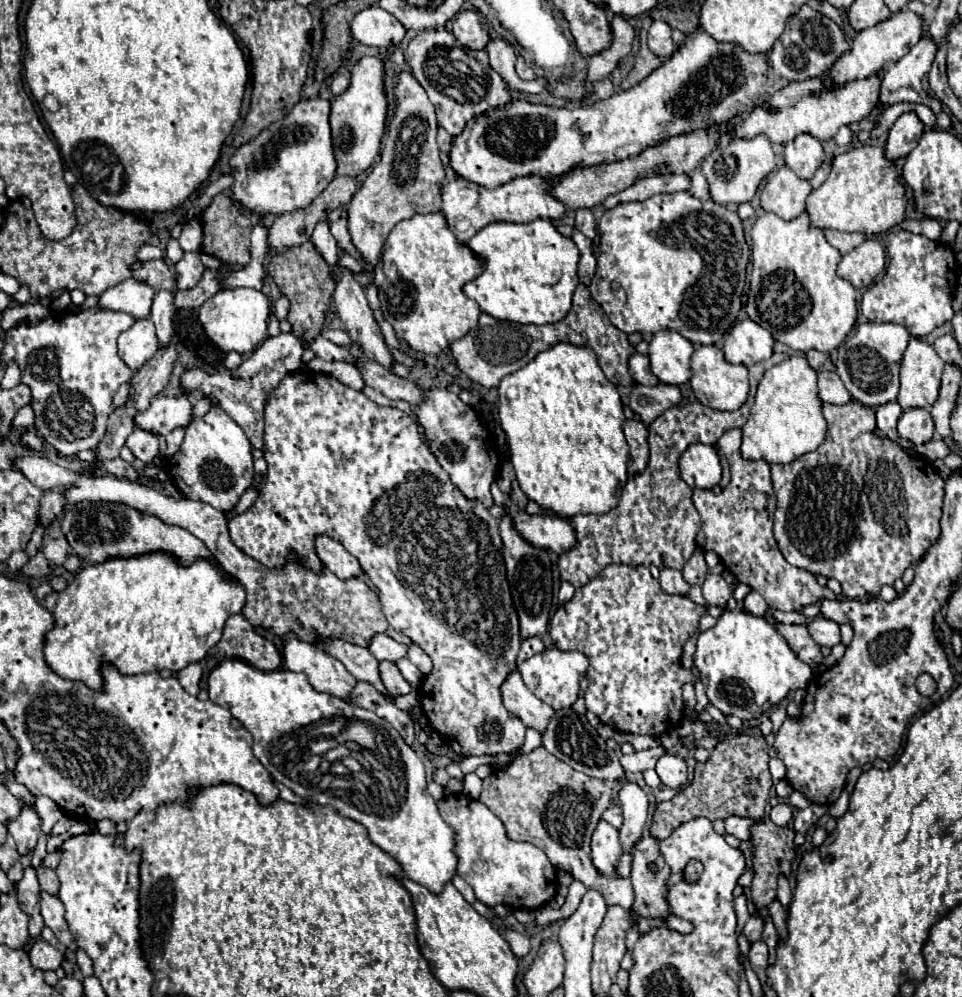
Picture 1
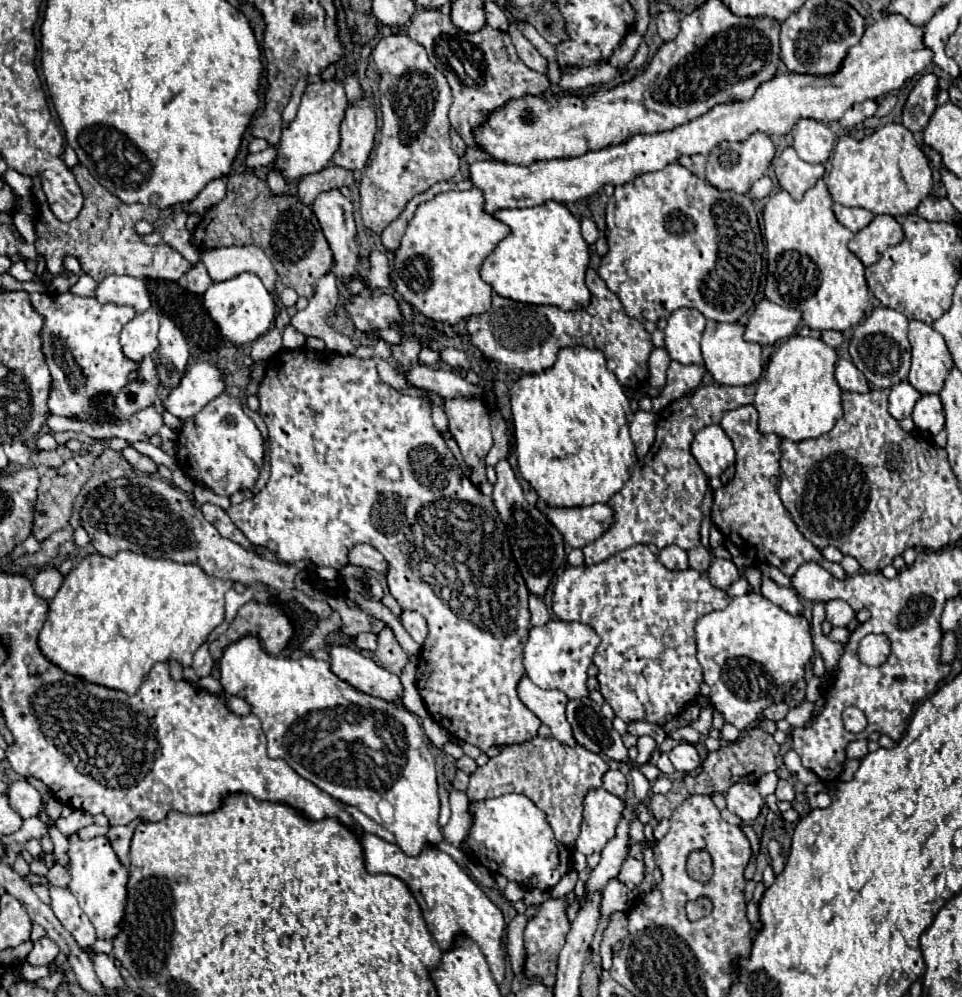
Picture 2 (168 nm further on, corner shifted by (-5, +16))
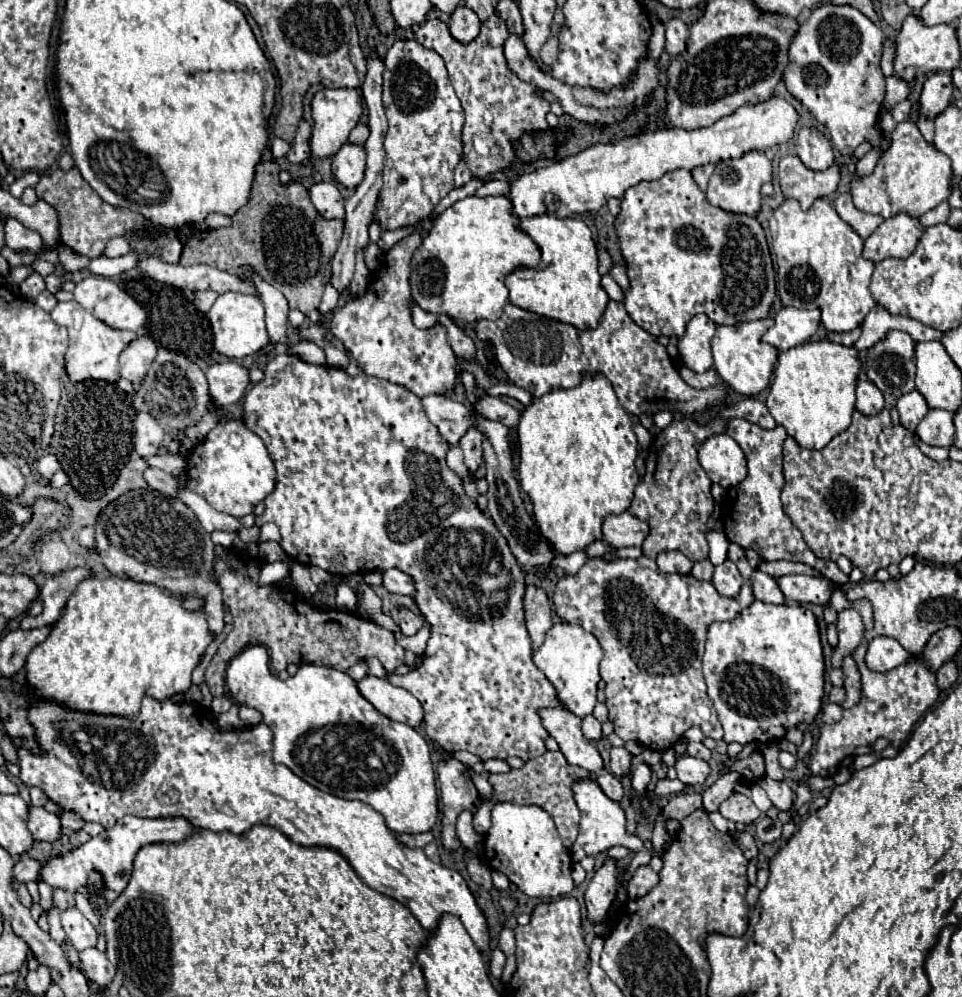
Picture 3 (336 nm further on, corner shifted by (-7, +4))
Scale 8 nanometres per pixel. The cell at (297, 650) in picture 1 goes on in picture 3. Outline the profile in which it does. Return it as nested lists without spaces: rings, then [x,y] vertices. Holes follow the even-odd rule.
[[[364,676],[360,682],[356,682],[360,694],[384,716],[396,722],[404,722],[412,728],[416,728],[422,722],[422,706],[420,702],[406,692],[404,688],[398,688],[390,684],[386,678],[376,676]]]

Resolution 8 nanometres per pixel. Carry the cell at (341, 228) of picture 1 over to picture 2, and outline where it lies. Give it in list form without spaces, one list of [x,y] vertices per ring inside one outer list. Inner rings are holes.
[[[454,348],[440,350],[440,358],[442,358],[444,362],[448,362],[450,366],[454,366],[454,368],[464,368],[466,372],[472,370],[470,358],[468,358],[468,354],[466,354],[464,350],[454,350]]]

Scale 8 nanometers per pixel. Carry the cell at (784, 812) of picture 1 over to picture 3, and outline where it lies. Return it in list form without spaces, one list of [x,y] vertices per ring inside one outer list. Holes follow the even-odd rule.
[[[762,778],[760,786],[766,790],[768,798],[772,800],[772,804],[778,810],[790,810],[794,804],[794,792],[790,790],[790,786],[786,782],[776,782],[770,778]]]

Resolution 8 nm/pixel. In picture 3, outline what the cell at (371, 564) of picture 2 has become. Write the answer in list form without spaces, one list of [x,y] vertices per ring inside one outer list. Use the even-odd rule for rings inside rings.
[[[390,568],[382,572],[382,586],[394,594],[414,596],[414,582],[410,580],[410,576],[400,572],[398,568]]]

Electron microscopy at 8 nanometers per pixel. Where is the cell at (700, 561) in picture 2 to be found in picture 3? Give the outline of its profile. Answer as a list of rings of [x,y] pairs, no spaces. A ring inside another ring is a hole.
[[[700,560],[700,562],[694,562],[694,566],[692,566],[692,574],[698,580],[710,582],[712,580],[712,572],[714,572],[714,566],[712,566],[710,560]]]

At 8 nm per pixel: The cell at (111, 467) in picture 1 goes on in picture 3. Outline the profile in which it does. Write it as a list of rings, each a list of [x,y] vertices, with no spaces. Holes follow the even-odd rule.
[[[146,468],[144,470],[144,480],[150,488],[154,488],[154,490],[166,494],[166,496],[176,496],[176,492],[178,492],[176,480],[170,474],[162,472],[160,468]]]

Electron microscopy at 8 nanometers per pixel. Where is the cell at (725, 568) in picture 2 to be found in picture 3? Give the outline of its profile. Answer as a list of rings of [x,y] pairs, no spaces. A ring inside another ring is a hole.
[[[726,560],[724,564],[716,566],[712,584],[714,584],[714,588],[718,590],[720,596],[736,598],[738,592],[740,592],[740,586],[742,586],[742,576],[740,576],[736,564],[732,560]]]

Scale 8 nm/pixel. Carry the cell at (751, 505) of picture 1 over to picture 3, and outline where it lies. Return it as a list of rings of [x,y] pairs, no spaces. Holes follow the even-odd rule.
[[[734,418],[730,420],[726,434],[738,442],[742,452],[746,454],[746,466],[748,466],[748,476],[736,486],[736,494],[732,502],[722,512],[722,528],[726,538],[730,542],[736,542],[744,550],[746,548],[756,550],[762,560],[802,562],[818,570],[822,576],[844,586],[848,582],[848,576],[836,566],[836,562],[832,560],[826,562],[816,558],[808,548],[808,544],[804,542],[802,532],[792,524],[792,520],[782,510],[780,496],[785,484],[782,444],[786,440],[786,430],[778,426],[774,430],[764,430],[758,424],[752,424],[742,418]]]

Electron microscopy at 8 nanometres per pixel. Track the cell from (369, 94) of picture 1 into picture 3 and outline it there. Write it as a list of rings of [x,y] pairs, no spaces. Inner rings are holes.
[[[348,142],[332,156],[332,174],[346,188],[356,188],[364,178],[364,170],[366,150],[362,144]]]

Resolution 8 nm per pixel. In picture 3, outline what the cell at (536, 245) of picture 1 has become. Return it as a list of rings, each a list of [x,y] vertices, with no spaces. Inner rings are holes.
[[[532,216],[522,218],[518,230],[526,232],[540,248],[540,262],[534,268],[520,266],[504,278],[510,302],[522,310],[572,324],[576,328],[596,328],[606,308],[606,292],[600,286],[596,244],[590,228],[578,218]]]

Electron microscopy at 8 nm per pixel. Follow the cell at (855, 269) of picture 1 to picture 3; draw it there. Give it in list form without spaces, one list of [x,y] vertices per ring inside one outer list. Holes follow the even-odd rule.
[[[898,214],[894,218],[884,220],[872,232],[872,236],[864,240],[862,256],[866,260],[872,260],[874,264],[886,258],[906,258],[910,256],[910,252],[914,252],[918,236],[922,236],[918,218]]]

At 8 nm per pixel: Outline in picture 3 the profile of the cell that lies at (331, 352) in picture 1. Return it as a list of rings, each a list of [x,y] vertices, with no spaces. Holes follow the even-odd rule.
[[[444,394],[424,396],[422,406],[428,412],[430,422],[440,430],[448,444],[458,444],[466,428],[472,426],[472,412]]]

